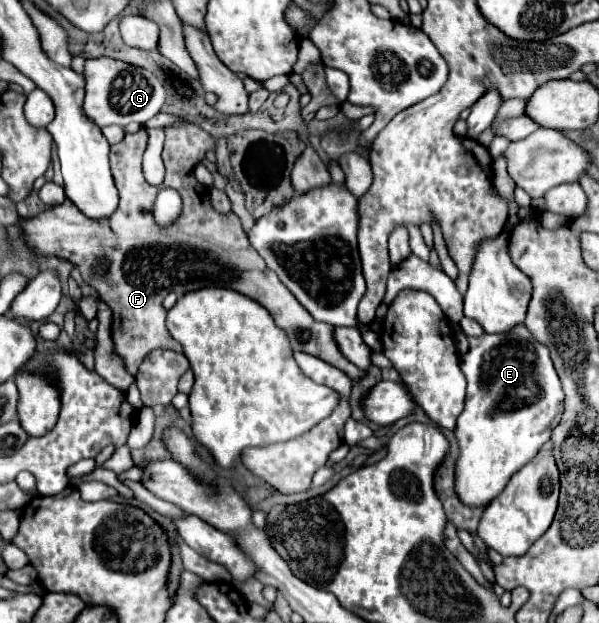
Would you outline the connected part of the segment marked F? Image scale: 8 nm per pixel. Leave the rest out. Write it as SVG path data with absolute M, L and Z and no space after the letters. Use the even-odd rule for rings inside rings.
M189 121L179 127L167 127L165 135L167 137L163 147L163 161L167 175L159 187L147 185L145 177L141 177L141 155L145 151L145 143L135 143L135 137L131 141L129 137L125 137L121 143L111 147L111 173L115 179L115 187L119 189L121 201L119 209L109 219L91 221L83 217L75 203L67 199L65 203L41 211L31 219L17 221L17 227L23 233L23 241L33 253L71 261L81 271L81 277L97 289L99 299L109 305L109 309L113 311L113 351L123 359L125 369L135 375L145 355L153 349L171 349L177 353L183 351L181 345L169 335L165 325L167 313L161 303L167 293L173 291L177 295L185 295L195 289L217 285L235 289L265 305L273 319L277 319L277 327L287 333L293 351L315 355L325 363L339 367L343 373L349 375L351 381L363 379L365 371L351 365L351 361L347 361L339 351L333 339L335 327L315 321L307 313L307 309L303 309L303 305L299 305L299 301L291 297L291 291L283 283L279 283L275 273L267 269L259 253L251 249L247 235L241 229L239 217L235 213L219 215L211 209L209 191L201 187L191 173L195 165L205 157L207 149L215 149L215 139ZM129 181L137 181L139 189L129 191ZM167 187L177 189L181 193L183 215L169 231L161 231L153 221L151 207L157 193ZM99 257L109 259L109 273L103 277L91 273L91 267L97 263Z

